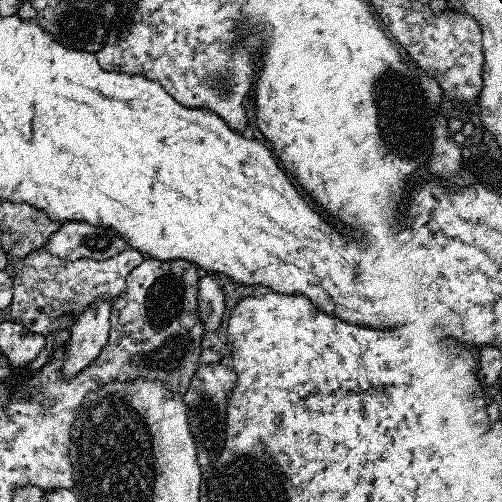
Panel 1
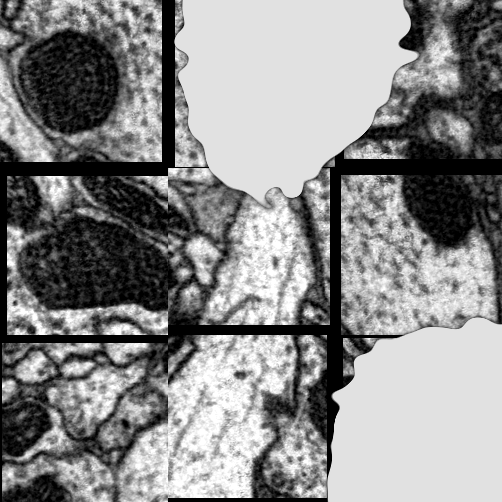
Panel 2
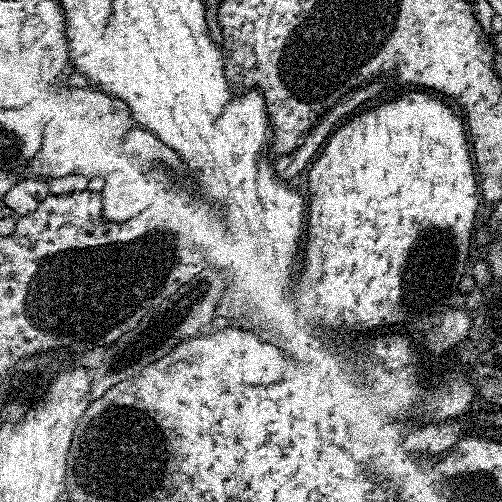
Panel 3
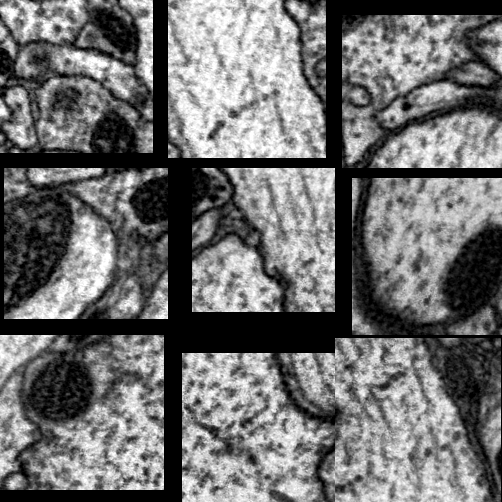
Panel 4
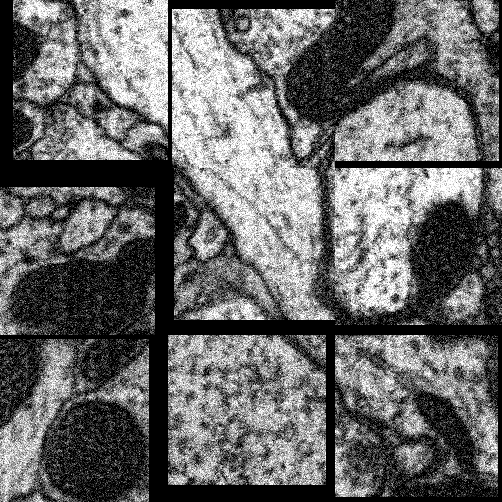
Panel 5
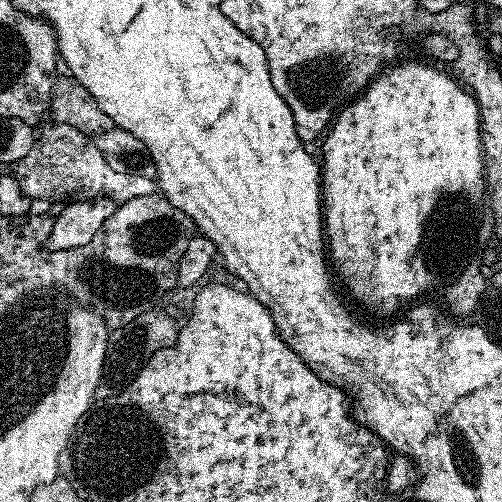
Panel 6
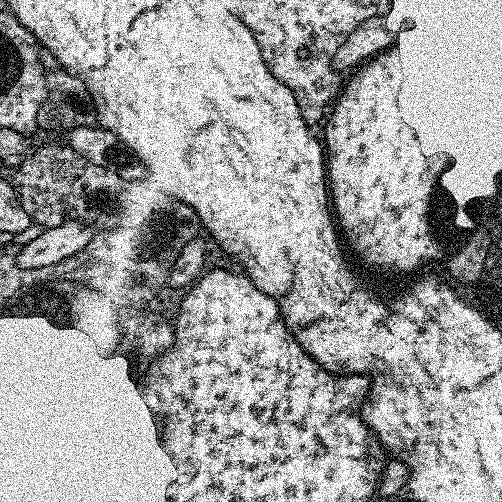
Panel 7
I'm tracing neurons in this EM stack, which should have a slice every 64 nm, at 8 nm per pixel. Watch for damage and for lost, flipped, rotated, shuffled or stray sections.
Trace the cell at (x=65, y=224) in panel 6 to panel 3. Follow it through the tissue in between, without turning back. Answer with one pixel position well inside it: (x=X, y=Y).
(x=123, y=197)

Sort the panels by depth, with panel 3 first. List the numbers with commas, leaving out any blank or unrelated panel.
3, 2, 5, 6, 1, 7, 4

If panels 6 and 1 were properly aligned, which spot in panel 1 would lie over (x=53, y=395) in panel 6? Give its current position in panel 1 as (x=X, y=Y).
(x=162, y=484)

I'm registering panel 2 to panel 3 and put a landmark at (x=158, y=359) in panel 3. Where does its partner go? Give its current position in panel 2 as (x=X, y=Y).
(x=137, y=183)

